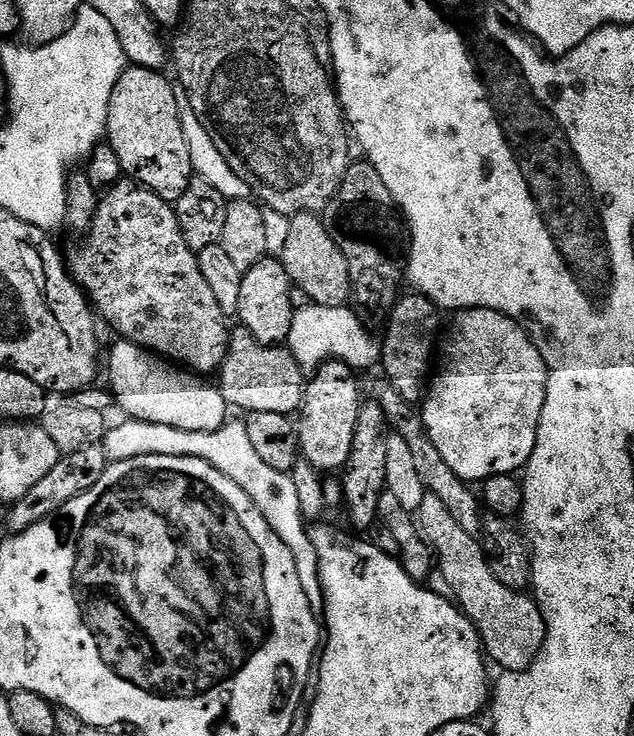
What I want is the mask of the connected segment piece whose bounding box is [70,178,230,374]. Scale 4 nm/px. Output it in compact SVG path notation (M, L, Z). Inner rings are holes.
M122 178L118 183L113 184L99 197L92 229L86 234L84 245L72 256L72 269L70 275L77 284L80 285L85 296L88 297L91 307L95 309L100 316L109 324L116 328L116 336L134 342L139 348L146 348L149 352L185 369L191 370L196 374L205 374L204 372L219 373L220 365L223 364L228 353L229 329L224 329L226 317L224 311L218 306L218 298L214 298L214 290L206 283L206 278L202 278L202 270L197 253L186 246L186 240L182 238L182 230L178 226L175 207L169 201L158 198L158 194L151 192L149 188L143 188L131 178Z

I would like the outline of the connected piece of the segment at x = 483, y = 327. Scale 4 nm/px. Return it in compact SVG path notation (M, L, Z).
M465 308L455 316L456 321L449 328L447 325L443 333L438 363L422 400L422 415L430 442L438 446L438 454L446 458L446 466L463 480L483 482L492 476L519 473L534 454L538 422L548 389L546 362L528 333L506 314L485 308Z

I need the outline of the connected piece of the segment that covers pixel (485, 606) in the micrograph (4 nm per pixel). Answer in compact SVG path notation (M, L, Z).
M424 495L418 513L418 527L424 539L432 546L439 575L441 572L448 583L447 591L476 628L487 659L493 665L501 664L504 672L525 672L544 649L544 639L548 633L540 605L531 595L515 592L494 578L489 557L480 549L481 541L466 534L466 530L454 522L454 514L442 506L442 498Z

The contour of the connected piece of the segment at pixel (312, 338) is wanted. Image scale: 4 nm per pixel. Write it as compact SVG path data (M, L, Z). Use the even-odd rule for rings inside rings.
M309 303L308 308L297 307L292 313L292 325L288 331L286 347L299 362L301 369L315 370L328 360L342 360L357 370L372 368L381 363L382 348L372 341L364 324L351 312L351 307L324 308Z

